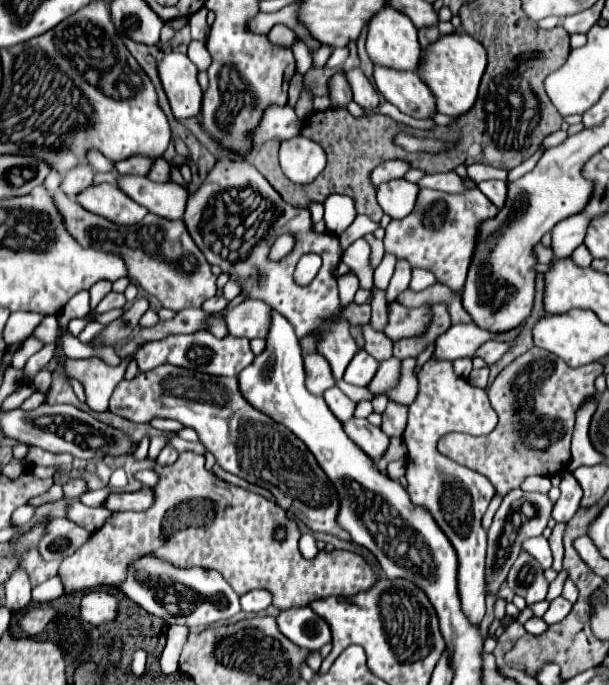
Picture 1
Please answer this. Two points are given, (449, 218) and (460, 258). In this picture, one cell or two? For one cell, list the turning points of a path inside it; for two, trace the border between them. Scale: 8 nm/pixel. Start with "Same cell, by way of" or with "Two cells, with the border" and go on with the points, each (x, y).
Same cell, by way of (456, 238)

